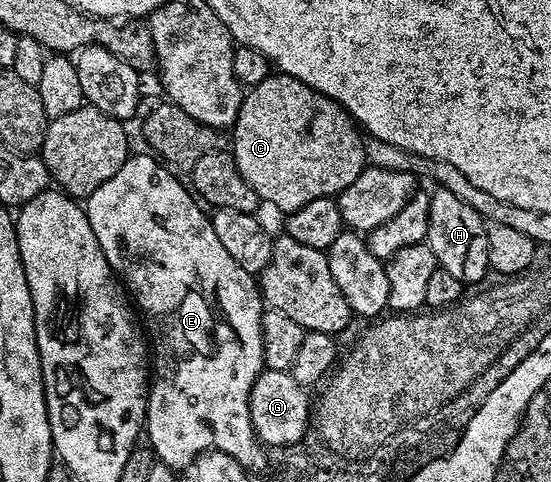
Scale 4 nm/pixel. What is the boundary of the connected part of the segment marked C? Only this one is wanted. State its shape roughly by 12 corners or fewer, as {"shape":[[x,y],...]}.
{"shape":[[279,71],[245,92],[230,152],[284,215],[366,167],[352,115]]}

